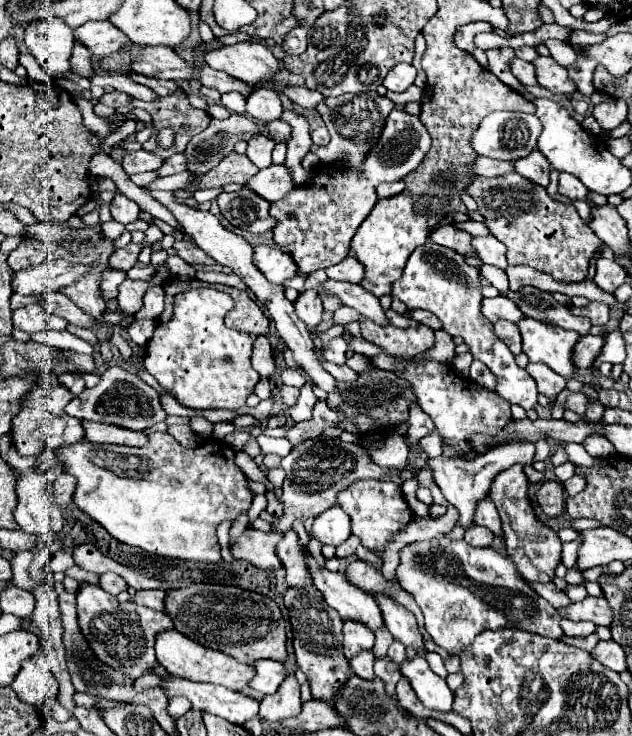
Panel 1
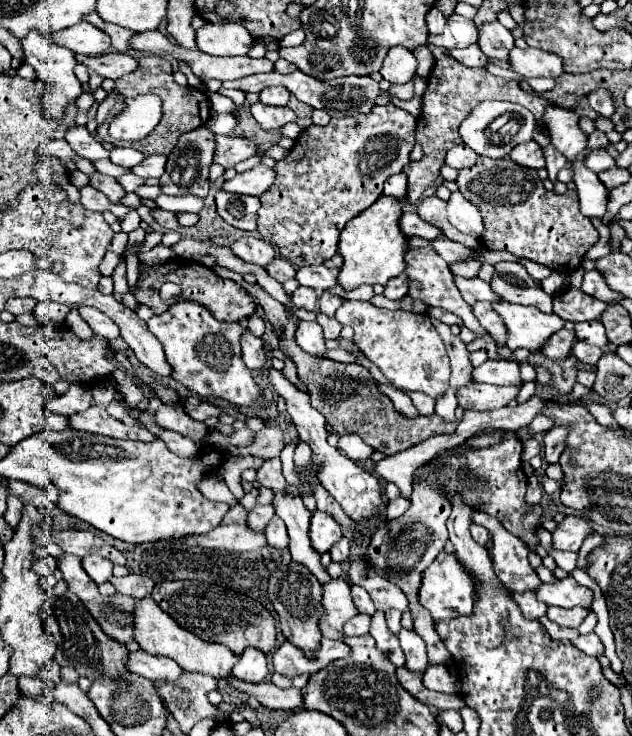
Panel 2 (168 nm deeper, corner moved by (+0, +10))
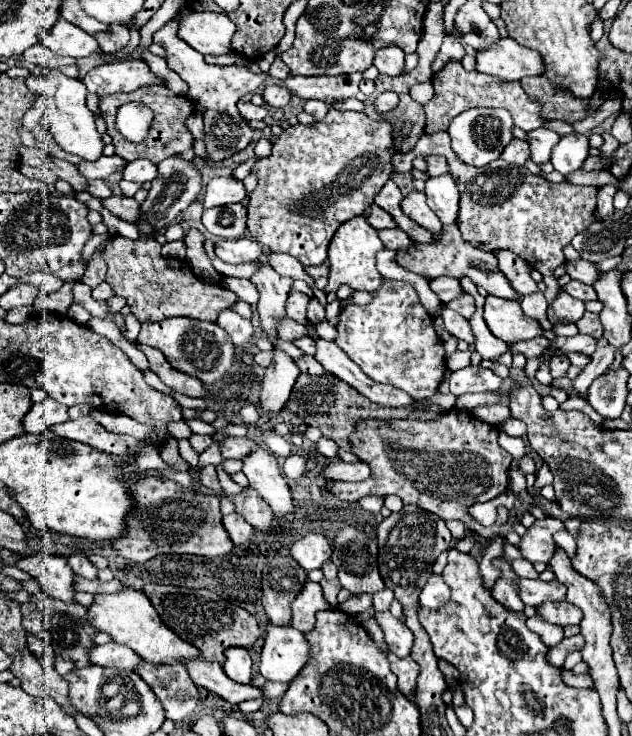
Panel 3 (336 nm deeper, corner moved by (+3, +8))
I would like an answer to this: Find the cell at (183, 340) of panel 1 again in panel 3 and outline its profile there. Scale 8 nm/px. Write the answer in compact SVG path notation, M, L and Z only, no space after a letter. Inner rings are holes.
M167 318L161 322L143 324L137 342L161 350L165 354L165 360L175 370L199 378L201 382L205 382L205 386L211 386L221 380L231 368L235 356L235 346L223 328L217 328L215 322L211 324L189 318Z

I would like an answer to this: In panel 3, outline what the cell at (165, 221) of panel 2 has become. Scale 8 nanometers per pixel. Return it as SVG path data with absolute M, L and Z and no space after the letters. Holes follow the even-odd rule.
M109 196L103 200L103 208L113 212L115 216L135 222L139 218L139 202L135 198L125 198L125 196Z

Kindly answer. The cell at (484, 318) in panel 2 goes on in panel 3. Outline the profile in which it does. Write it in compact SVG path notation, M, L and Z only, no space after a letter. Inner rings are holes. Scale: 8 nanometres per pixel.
M461 290L461 294L455 298L455 300L451 300L449 304L447 304L451 310L455 310L455 312L459 312L461 316L465 316L467 320L471 318L471 314L475 312L475 304L473 304L473 296L471 294L467 294L465 290Z

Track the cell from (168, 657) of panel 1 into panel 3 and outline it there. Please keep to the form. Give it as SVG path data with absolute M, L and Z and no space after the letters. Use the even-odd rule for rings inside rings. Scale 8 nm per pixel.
M123 588L121 592L113 594L95 594L93 604L87 608L89 624L111 636L113 642L123 644L137 652L143 660L153 664L179 664L181 658L197 658L197 650L189 646L189 642L183 642L173 634L159 618L157 610L151 606L149 598L145 598L143 592L133 588Z

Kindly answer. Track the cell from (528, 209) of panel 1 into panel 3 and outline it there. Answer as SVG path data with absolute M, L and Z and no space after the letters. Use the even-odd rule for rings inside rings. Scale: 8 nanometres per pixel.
M453 150L443 156L461 194L457 214L461 236L471 246L487 252L511 250L531 268L537 268L545 284L557 282L553 280L553 270L565 260L563 248L595 220L597 188L573 186L569 182L553 184L531 174L525 166L513 166L501 158L483 168L473 168L457 162Z

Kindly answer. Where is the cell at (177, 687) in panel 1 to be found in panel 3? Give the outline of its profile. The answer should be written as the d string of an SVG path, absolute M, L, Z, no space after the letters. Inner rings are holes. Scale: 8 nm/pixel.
M115 642L93 646L89 648L87 656L89 656L89 662L97 666L113 666L113 668L125 668L125 670L133 670L137 662L143 662L141 658L137 658L137 654L133 654L133 650Z

